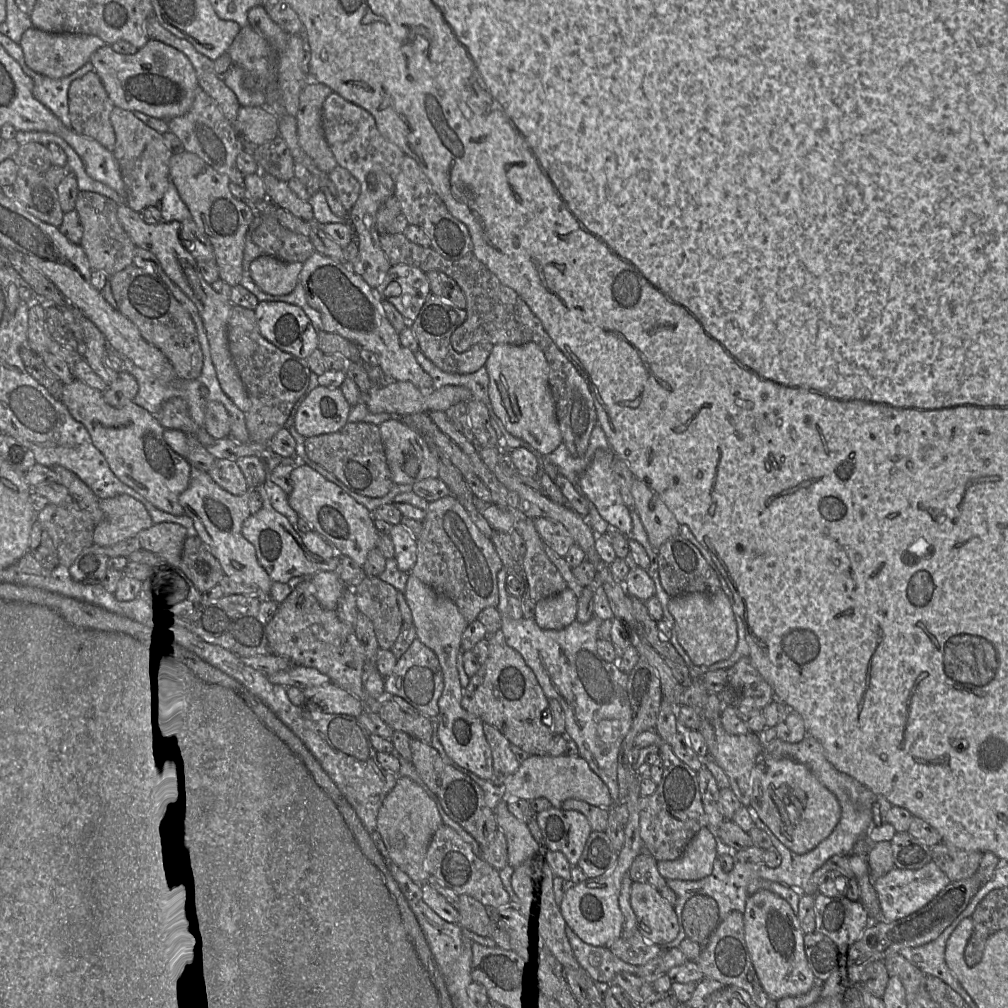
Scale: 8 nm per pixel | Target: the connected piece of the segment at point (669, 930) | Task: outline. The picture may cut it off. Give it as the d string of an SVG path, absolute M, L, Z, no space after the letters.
M633 881L630 904L639 933L648 942L663 946L677 937L679 926L674 906L654 886Z

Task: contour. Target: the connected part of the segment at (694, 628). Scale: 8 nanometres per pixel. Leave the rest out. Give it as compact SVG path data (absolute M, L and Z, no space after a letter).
M720 589L714 594L687 593L669 599L668 610L675 620L677 638L692 662L697 666L709 666L728 659L737 642L737 623L731 602Z

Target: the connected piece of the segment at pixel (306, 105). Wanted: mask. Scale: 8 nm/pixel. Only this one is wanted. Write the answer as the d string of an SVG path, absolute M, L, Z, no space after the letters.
M307 83L301 91L295 116L300 147L321 171L328 174L338 166L322 127L323 103L331 93L325 84Z

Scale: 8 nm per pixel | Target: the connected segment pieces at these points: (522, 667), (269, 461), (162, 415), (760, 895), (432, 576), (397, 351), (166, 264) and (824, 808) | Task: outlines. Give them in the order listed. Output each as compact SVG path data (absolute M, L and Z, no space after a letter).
M501 630L488 634L488 658L478 672L470 678L463 690L461 706L470 714L479 718L484 724L497 728L510 743L530 755L547 754L554 733L550 728L551 715L549 699L544 694L534 672L526 664L519 652L508 646Z
M273 452L266 457L247 456L235 461L242 471L249 490L257 490L269 479L269 473L274 467L285 464L296 464L294 457L281 457Z
M180 397L167 400L156 414L156 418L164 429L175 429L186 435L195 436L204 447L210 446L216 440L203 426L196 424L191 417L187 402Z
M758 890L747 898L743 920L751 961L768 996L778 1001L808 993L816 984L816 978L805 955L805 934L787 901L771 891Z
M453 495L432 501L422 520L422 529L417 541L417 560L410 571L420 581L430 586L438 594L451 599L468 623L475 621L479 613L488 607L497 608L499 603L498 573L503 568L492 540L475 525L463 504Z
M314 252L303 263L299 282L306 292L308 304L320 314L322 330L338 334L362 349L375 353L378 365L391 380L411 382L421 390L433 387L431 377L417 362L414 353L401 344L399 332L386 317L381 297L353 271L350 264Z
M125 203L118 205L117 216L120 224L134 245L154 254L166 275L196 306L204 325L209 342L211 359L220 387L234 405L243 413L246 413L250 408L250 400L228 347L228 319L233 305L229 300L224 299L216 293L211 285L202 277L196 260L181 242L181 222L172 221L147 224L141 218L139 212L132 210Z
M790 758L759 760L750 775L751 803L749 809L756 812L770 831L788 849L796 854L805 854L814 849L834 830L841 817L841 806L831 793L803 764Z

